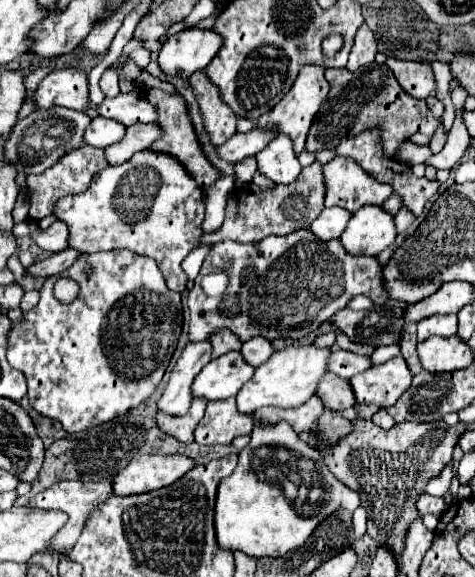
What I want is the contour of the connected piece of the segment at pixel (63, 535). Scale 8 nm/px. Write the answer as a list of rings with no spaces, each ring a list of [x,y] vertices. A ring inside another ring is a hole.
[[[106,478],[106,480],[100,480],[100,482],[62,480],[62,482],[54,484],[54,486],[50,486],[48,490],[40,492],[38,496],[30,498],[28,506],[46,508],[46,510],[52,510],[52,508],[54,508],[54,510],[62,510],[62,512],[68,514],[68,522],[66,522],[66,526],[58,532],[58,536],[56,536],[56,538],[52,540],[52,544],[50,544],[50,550],[62,554],[62,552],[68,552],[68,550],[76,544],[76,540],[78,540],[78,536],[80,536],[80,532],[82,532],[82,528],[84,528],[88,516],[92,514],[92,510],[96,510],[96,506],[102,506],[102,504],[104,504],[108,498],[112,498],[112,496],[114,496],[112,478]]]

